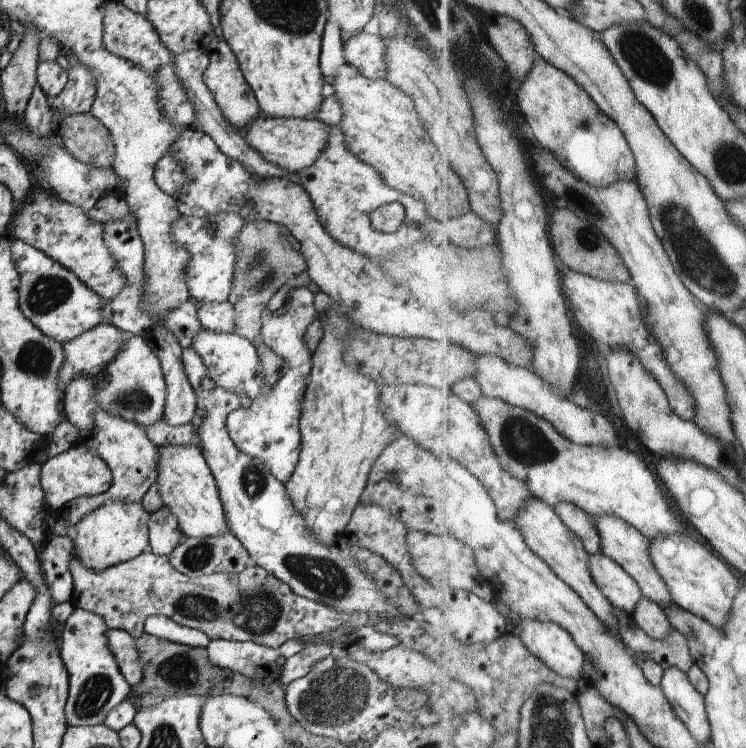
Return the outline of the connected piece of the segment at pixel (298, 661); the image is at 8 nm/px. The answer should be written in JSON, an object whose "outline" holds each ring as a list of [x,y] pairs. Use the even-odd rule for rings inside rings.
{"outline":[[[326,643],[309,645],[304,650],[300,650],[300,652],[285,660],[279,682],[284,687],[287,687],[294,680],[298,680],[309,674],[310,668],[316,662],[324,660],[324,658],[331,656],[332,653],[333,647],[330,647]]]}

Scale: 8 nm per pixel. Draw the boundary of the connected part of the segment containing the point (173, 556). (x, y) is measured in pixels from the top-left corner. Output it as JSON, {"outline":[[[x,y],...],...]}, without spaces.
{"outline":[[[230,531],[226,534],[219,534],[214,538],[189,537],[184,544],[176,546],[172,553],[168,555],[170,564],[178,572],[186,574],[188,577],[200,577],[201,575],[212,575],[214,573],[234,573],[239,574],[248,567],[248,552],[242,547],[238,538]]]}

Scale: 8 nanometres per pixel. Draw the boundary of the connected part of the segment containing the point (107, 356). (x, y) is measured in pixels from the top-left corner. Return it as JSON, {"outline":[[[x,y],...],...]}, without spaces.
{"outline":[[[98,324],[82,336],[62,344],[64,364],[60,371],[62,391],[76,376],[96,377],[118,358],[127,335],[112,324]]]}

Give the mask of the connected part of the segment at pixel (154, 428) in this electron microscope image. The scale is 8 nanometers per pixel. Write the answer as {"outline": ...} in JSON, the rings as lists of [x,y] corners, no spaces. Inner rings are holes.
{"outline":[[[164,420],[158,424],[150,424],[144,427],[144,432],[157,448],[160,446],[196,446],[200,447],[200,436],[194,428],[194,424],[184,424],[183,426],[170,426]]]}

